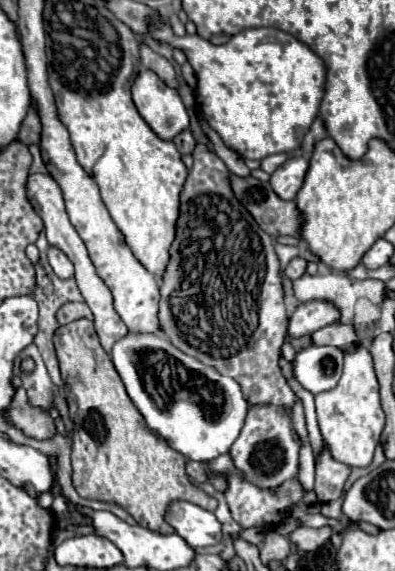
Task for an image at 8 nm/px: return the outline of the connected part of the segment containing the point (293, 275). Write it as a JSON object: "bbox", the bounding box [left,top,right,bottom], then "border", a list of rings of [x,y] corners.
{"bbox":[284,258,306,280],"border":[[[294,258],[294,260],[288,264],[288,268],[284,270],[284,274],[286,274],[290,280],[300,278],[304,272],[306,272],[306,260],[304,260],[304,258]]]}

